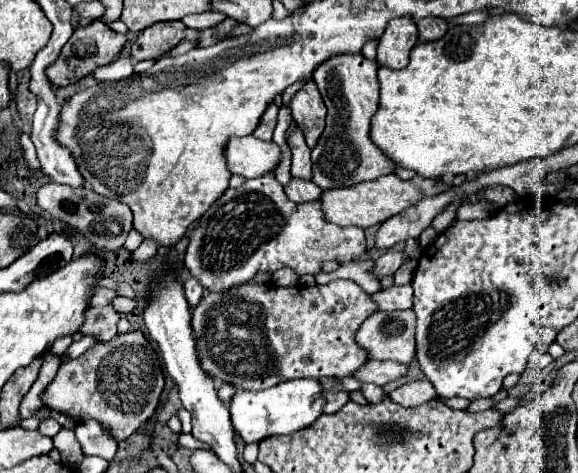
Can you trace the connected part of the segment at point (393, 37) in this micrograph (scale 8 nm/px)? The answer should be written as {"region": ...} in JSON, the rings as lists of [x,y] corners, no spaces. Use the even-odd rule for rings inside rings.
{"region":[[[394,18],[384,36],[378,42],[376,64],[382,68],[404,68],[408,64],[410,50],[418,44],[418,30],[416,24],[406,18]]]}

